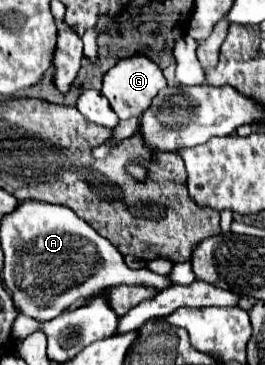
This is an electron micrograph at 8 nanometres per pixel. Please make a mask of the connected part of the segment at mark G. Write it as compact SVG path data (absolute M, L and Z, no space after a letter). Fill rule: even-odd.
M132 56L120 60L114 68L110 68L104 76L102 94L108 98L112 110L118 114L120 120L128 120L132 116L142 116L142 110L146 110L152 102L152 98L166 88L166 78L162 76L162 70L158 64L148 60L146 56Z

